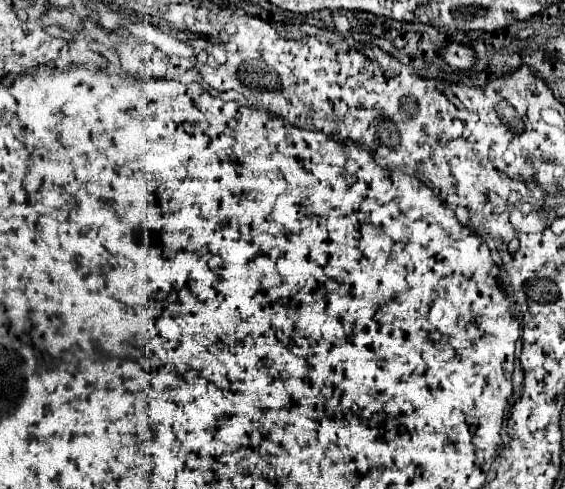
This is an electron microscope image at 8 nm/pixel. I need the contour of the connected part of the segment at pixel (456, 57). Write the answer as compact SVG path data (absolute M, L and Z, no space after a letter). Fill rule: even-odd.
M451 43L443 49L443 59L457 67L457 69L467 69L471 67L471 63L475 61L475 53L471 47L465 47L465 45L459 45L459 43Z

